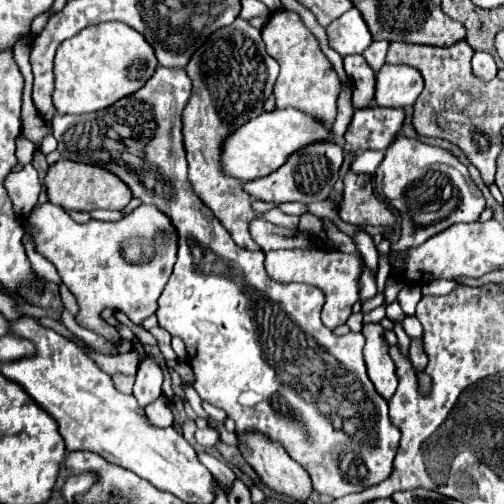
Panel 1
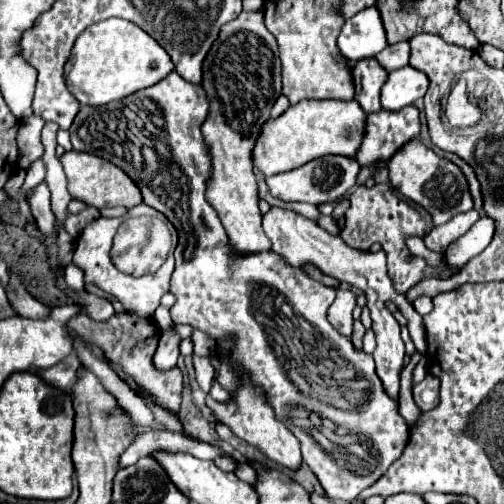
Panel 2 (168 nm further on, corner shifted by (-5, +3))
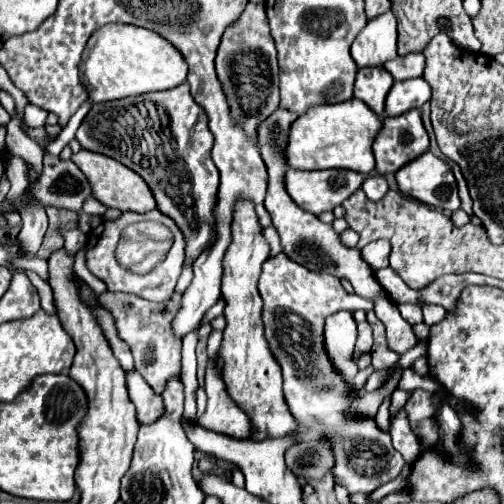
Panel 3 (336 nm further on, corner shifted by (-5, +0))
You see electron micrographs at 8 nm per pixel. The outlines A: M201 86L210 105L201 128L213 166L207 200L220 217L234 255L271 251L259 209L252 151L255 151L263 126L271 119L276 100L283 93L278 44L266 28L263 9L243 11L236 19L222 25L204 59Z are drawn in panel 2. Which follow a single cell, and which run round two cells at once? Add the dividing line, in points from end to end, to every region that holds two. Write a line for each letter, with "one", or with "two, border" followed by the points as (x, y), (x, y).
A: one

